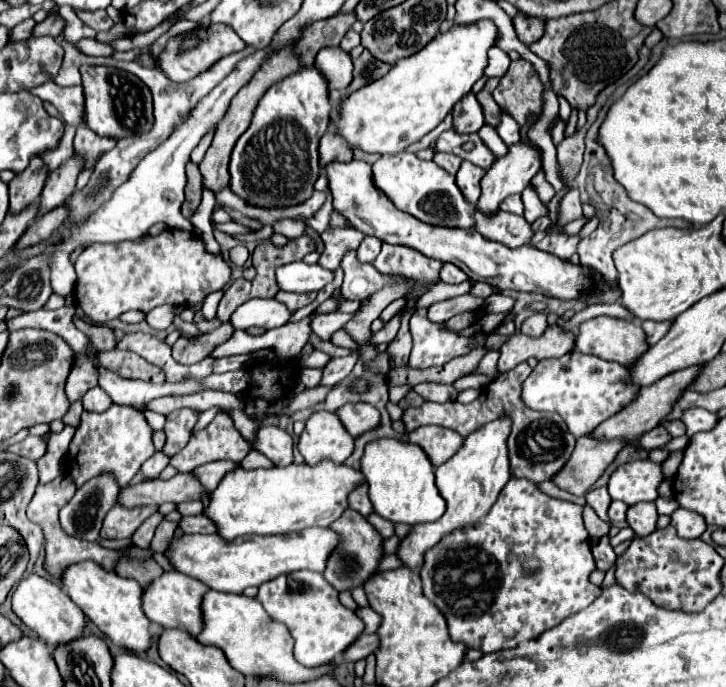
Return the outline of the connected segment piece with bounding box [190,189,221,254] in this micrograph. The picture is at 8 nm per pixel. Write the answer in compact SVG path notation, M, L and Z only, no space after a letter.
M203 189L201 203L190 222L193 227L201 231L201 238L205 243L207 251L213 254L220 254L221 249L213 236L213 228L210 221L215 204L216 195L211 190Z

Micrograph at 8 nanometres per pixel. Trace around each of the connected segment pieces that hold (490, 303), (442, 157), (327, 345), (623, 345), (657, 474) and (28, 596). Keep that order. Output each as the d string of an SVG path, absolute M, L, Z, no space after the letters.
M492 294L484 300L482 308L486 312L510 312L514 308L514 300L508 296L502 296L502 294Z
M436 152L432 160L434 160L438 166L442 166L446 172L450 172L450 174L456 174L458 168L460 168L460 162L462 162L462 158L458 158L458 156L454 156L454 154L444 154L444 152Z
M312 333L309 342L315 349L326 352L330 357L343 357L350 355L353 351L347 348L335 346L332 342L320 340L316 334Z
M598 316L578 326L574 348L602 360L614 360L622 366L630 366L642 352L648 350L648 344L644 344L644 330L638 324Z
M636 460L620 466L608 482L612 500L622 500L628 506L638 502L654 502L658 498L658 486L664 480L662 466L652 460Z
M30 574L28 578L20 580L20 584L16 586L16 590L12 594L12 610L28 628L38 632L40 640L48 648L56 648L58 644L66 644L66 642L82 636L84 628L86 628L84 612L72 602L72 598L66 594L66 590L38 574Z

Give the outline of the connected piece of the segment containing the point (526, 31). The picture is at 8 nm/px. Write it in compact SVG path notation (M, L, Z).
M518 14L518 16L514 16L514 28L516 28L520 42L530 46L530 44L534 44L534 40L540 40L540 36L544 34L544 20Z

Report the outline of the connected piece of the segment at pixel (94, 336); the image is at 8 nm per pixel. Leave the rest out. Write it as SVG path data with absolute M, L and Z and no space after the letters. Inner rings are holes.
M74 316L74 324L78 330L82 330L84 334L88 334L88 338L92 340L92 344L96 346L96 350L110 350L116 346L114 342L114 330L110 326L98 326L98 324L88 324L84 320L80 320L78 316Z

